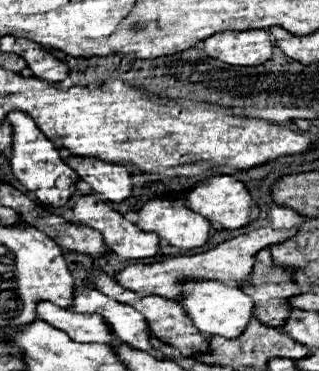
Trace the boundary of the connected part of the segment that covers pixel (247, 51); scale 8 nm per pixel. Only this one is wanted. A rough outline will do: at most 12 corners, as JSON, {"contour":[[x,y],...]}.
{"contour":[[265,29],[215,33],[203,51],[229,65],[269,61]]}

